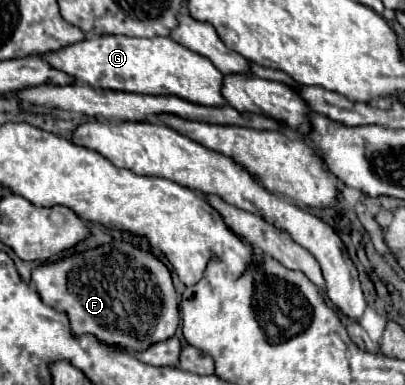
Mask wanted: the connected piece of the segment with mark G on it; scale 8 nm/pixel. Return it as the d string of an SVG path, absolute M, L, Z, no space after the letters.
M97 35L97 37L85 37L83 41L77 41L73 45L67 45L63 49L39 55L45 63L49 63L53 69L67 73L77 83L101 87L101 89L113 89L123 93L141 93L141 95L177 95L181 99L187 99L197 105L223 105L221 101L221 71L207 59L201 57L183 45L177 45L171 37L129 37L129 35Z

